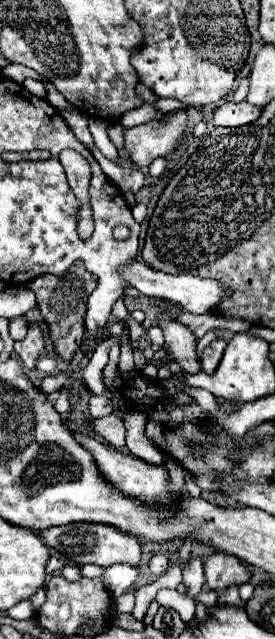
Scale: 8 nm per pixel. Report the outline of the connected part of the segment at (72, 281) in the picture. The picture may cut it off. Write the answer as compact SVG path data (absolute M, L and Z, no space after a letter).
M76 260L60 278L44 274L44 276L38 276L36 280L32 280L28 286L34 290L34 294L38 298L38 308L50 326L50 334L52 334L56 352L60 354L60 358L70 362L74 350L78 350L78 346L82 344L88 298L94 292L94 288L98 286L98 278L84 268L82 260Z

